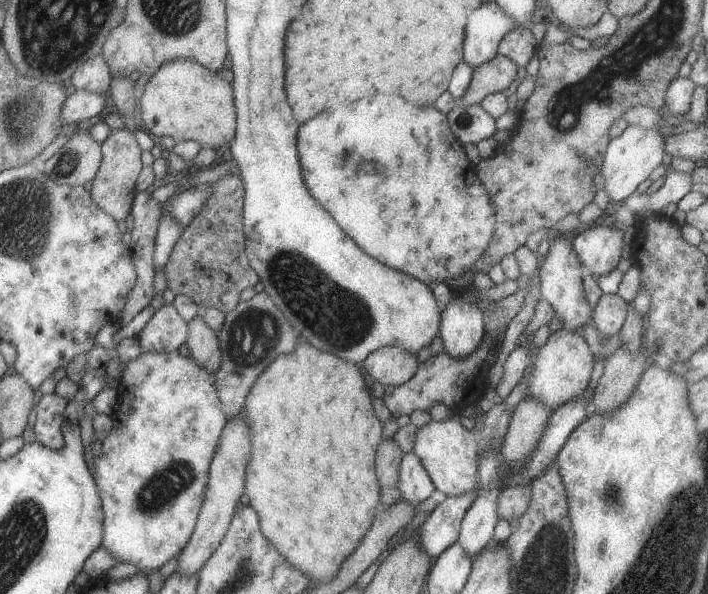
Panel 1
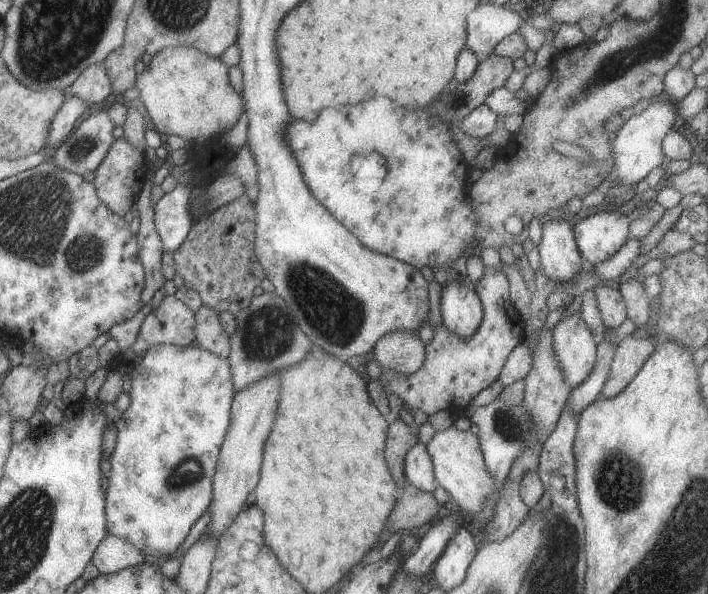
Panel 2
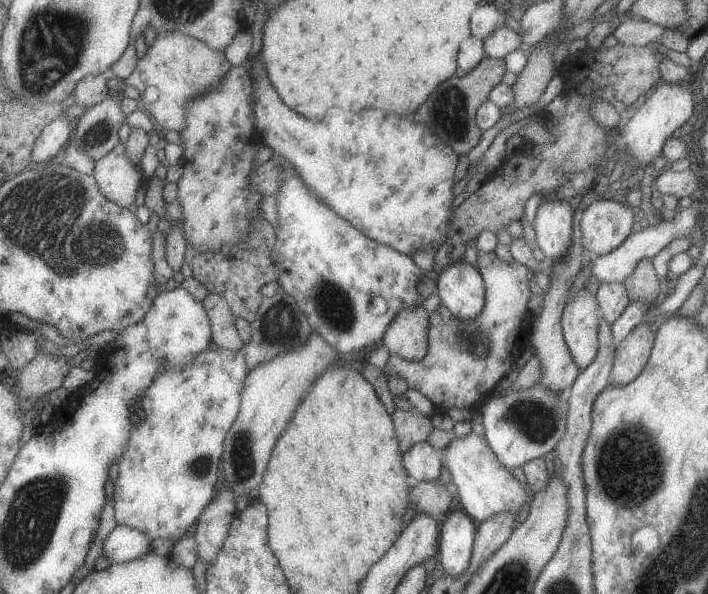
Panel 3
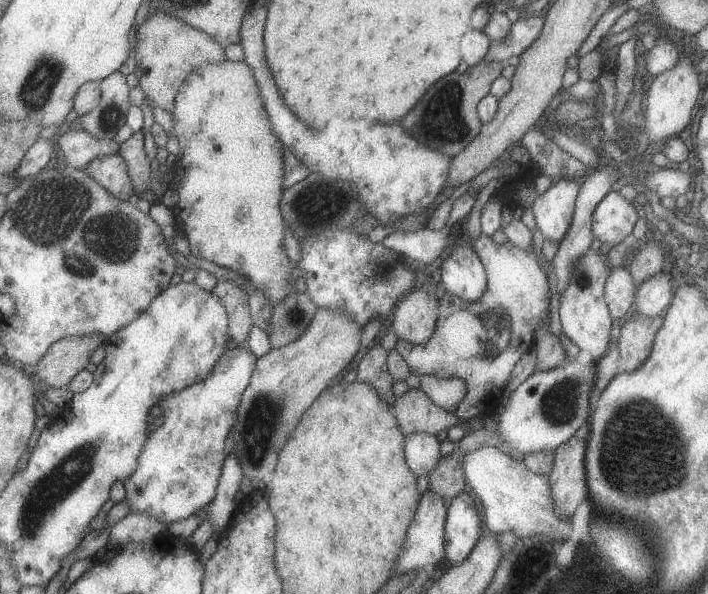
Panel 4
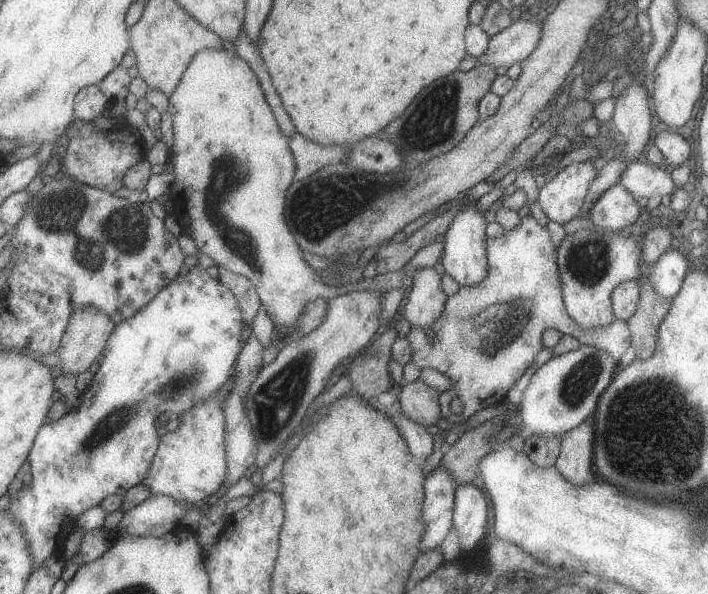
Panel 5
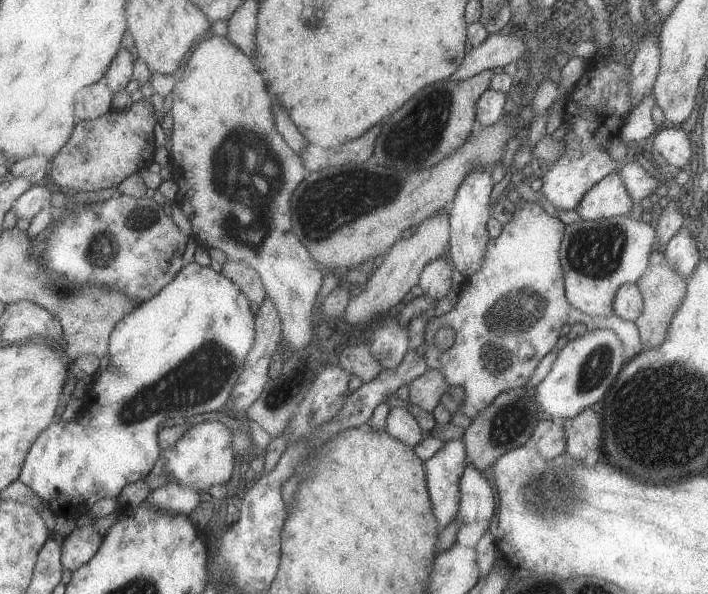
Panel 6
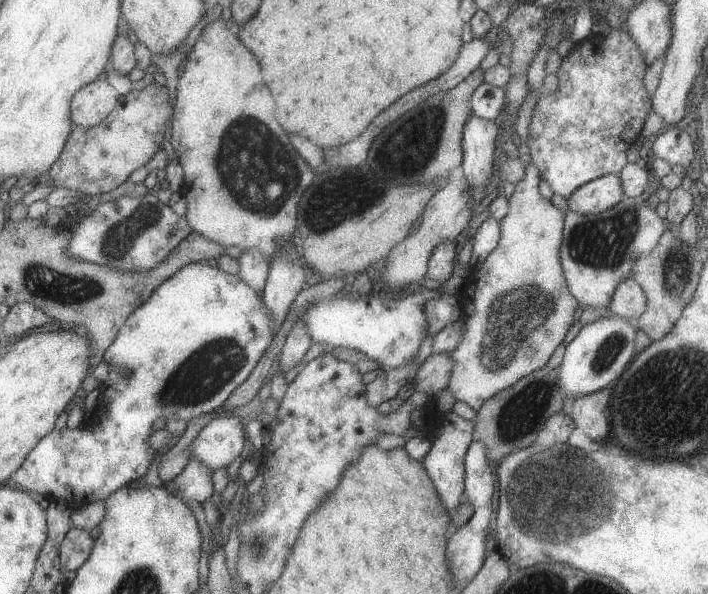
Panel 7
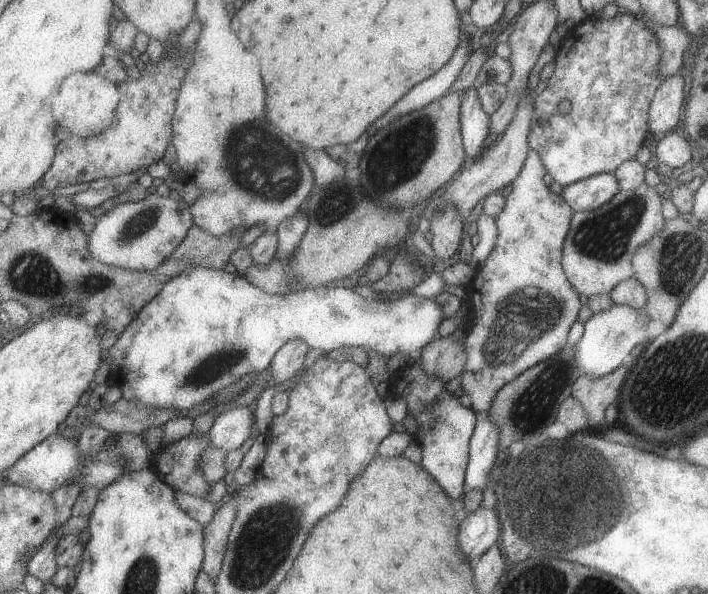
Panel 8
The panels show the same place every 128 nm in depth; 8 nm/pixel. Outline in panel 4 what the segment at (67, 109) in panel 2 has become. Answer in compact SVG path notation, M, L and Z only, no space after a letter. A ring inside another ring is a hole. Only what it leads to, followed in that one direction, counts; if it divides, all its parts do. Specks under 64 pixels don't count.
M55 137L47 140L38 138L23 156L22 164L18 166L18 172L12 172L9 176L18 180L36 176L54 160L53 157L58 148L56 141Z

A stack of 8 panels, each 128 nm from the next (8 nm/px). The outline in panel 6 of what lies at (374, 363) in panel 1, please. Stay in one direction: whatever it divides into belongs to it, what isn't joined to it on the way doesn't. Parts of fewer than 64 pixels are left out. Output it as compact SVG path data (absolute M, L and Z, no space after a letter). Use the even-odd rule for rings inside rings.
M445 256L430 261L420 273L418 286L420 293L430 296L434 302L439 302L450 292L452 285L453 264Z

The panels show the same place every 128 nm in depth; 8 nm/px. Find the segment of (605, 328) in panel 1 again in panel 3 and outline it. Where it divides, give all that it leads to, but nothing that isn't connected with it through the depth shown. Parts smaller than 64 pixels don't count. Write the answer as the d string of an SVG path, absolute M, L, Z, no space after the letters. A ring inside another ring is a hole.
M606 282L596 290L598 307L610 324L616 322L629 305L630 296L623 282Z

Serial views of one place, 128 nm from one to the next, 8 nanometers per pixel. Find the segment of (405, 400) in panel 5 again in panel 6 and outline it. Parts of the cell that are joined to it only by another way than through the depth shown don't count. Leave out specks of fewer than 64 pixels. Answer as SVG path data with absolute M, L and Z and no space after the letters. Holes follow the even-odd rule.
M428 367L424 374L409 384L410 396L408 401L414 406L432 413L438 406L442 395L448 391L449 386L440 370Z

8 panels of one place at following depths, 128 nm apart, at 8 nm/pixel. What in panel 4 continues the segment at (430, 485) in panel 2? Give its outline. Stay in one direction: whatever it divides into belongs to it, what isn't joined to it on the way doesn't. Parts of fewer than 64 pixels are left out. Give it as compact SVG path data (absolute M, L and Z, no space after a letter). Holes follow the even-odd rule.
M417 433L405 438L405 460L417 478L430 475L438 467L443 458L440 445L436 435Z

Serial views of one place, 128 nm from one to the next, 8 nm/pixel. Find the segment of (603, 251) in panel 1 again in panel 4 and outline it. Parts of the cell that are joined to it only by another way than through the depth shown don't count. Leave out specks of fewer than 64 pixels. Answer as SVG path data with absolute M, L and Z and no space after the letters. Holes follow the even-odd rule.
M612 191L592 214L593 238L599 240L606 250L616 247L633 234L640 216L641 211L634 202L625 200L619 191Z

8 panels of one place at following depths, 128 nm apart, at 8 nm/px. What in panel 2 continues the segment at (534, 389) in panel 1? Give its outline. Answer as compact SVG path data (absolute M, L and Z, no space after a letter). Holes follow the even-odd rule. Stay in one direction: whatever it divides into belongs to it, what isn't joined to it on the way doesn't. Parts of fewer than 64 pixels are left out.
M581 312L566 316L554 326L552 350L570 388L584 382L597 361L598 343Z

